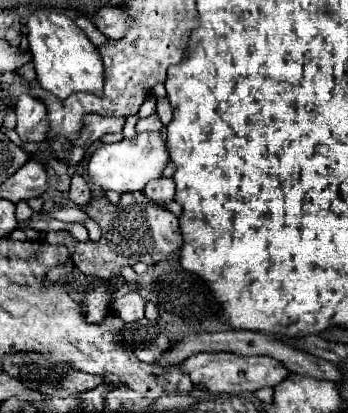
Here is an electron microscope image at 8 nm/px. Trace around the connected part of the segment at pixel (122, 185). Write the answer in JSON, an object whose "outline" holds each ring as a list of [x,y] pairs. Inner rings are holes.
{"outline":[[[138,134],[136,138],[124,138],[122,142],[116,144],[104,144],[98,148],[88,162],[88,176],[92,180],[92,186],[98,188],[96,192],[106,192],[114,190],[118,194],[126,192],[140,192],[150,180],[158,180],[162,176],[162,170],[166,162],[170,160],[166,140],[162,140],[160,134]]]}

